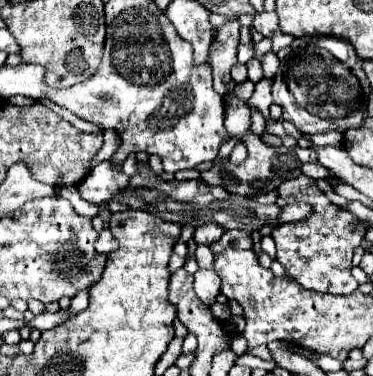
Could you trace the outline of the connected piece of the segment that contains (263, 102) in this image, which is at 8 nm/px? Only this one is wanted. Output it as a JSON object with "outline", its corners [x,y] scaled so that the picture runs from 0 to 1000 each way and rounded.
{"outline":[[[705,207],[700,218],[684,223],[684,245],[678,245],[678,255],[662,266],[662,277],[668,277],[668,287],[700,298],[710,319],[727,314],[727,309],[721,309],[721,282],[732,277],[732,261],[727,261],[727,213],[721,213],[721,207]]]}

